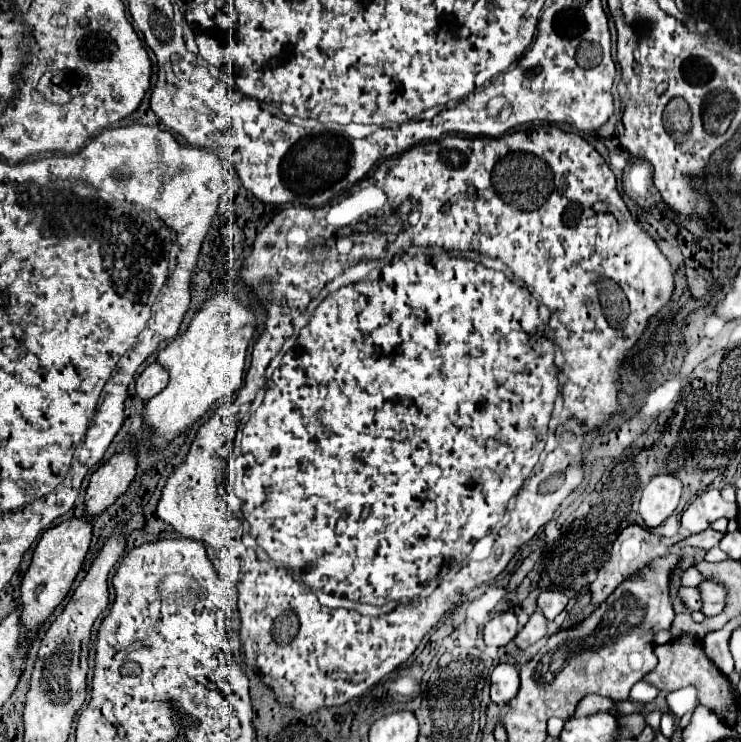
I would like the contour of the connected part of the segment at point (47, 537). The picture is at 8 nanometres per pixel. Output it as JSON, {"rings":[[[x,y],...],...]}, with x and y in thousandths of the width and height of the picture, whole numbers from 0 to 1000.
{"rings":[[[97,697],[92,702],[84,702],[81,708],[59,716],[54,724],[43,759],[30,780],[30,802],[27,813],[32,815],[30,823],[30,840],[38,848],[38,856],[49,856],[51,845],[59,840],[59,834],[73,823],[73,818],[89,805],[94,796],[111,756],[116,751],[116,743],[124,729],[124,702],[116,702],[116,697]]]}

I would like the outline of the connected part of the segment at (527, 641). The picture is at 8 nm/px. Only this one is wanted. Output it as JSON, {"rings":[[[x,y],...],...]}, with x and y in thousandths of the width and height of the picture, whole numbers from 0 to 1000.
{"rings":[[[726,823],[718,826],[715,837],[707,842],[707,848],[696,856],[696,869],[702,875],[713,875],[718,867],[723,867],[726,861],[731,861],[737,856],[737,845],[740,845],[740,837],[737,832],[731,832]]]}

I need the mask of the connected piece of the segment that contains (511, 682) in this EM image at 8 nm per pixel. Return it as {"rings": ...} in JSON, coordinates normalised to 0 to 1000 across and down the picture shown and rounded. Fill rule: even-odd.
{"rings":[[[672,896],[664,904],[664,926],[661,926],[661,939],[667,947],[680,947],[680,942],[691,942],[694,931],[699,931],[702,915],[699,915],[699,902],[694,896]]]}

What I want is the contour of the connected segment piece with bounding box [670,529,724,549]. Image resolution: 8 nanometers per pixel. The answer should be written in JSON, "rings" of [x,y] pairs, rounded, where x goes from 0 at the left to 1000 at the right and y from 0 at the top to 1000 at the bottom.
{"rings":[[[953,713],[953,716],[942,718],[942,721],[931,721],[928,726],[923,726],[923,729],[918,729],[918,732],[907,735],[904,740],[920,740],[920,737],[961,740],[964,735],[969,735],[969,732],[972,732],[972,726],[974,726],[974,724],[977,724],[977,721],[974,721],[974,718],[969,718],[969,716],[964,716],[964,713]]]}

